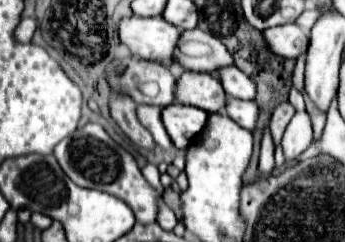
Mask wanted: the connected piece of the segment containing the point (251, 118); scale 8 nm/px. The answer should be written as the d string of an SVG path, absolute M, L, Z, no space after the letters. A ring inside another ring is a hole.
M229 98L227 114L239 126L243 126L243 128L253 132L255 126L257 126L257 118L259 118L259 106L255 102L245 102L245 100L237 100L237 98Z

